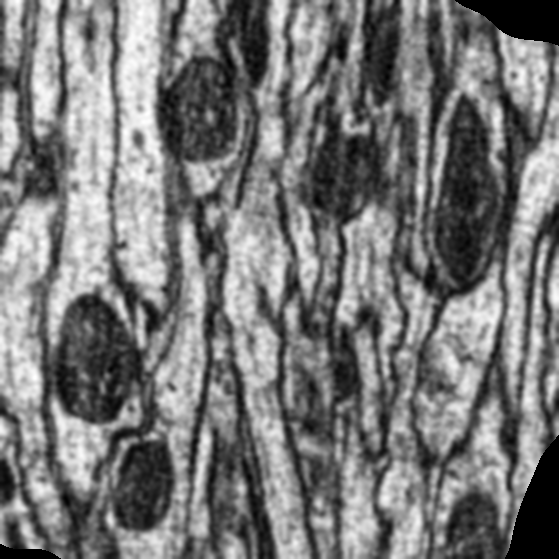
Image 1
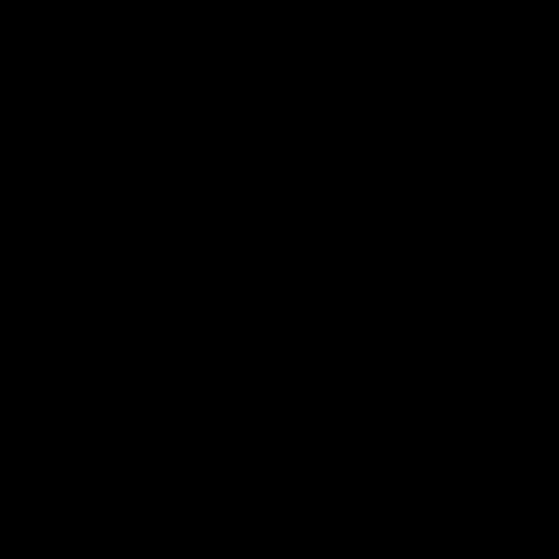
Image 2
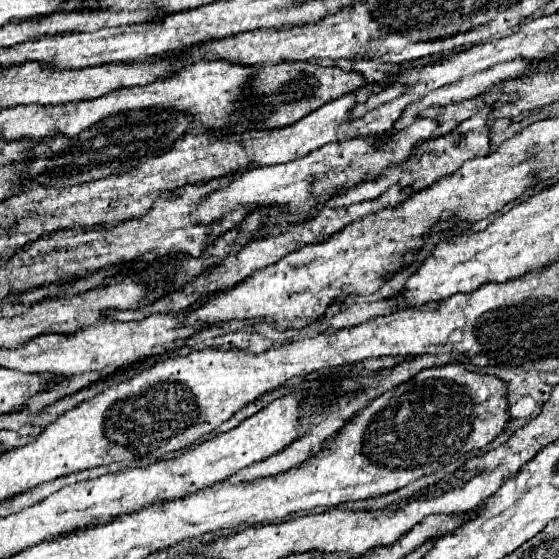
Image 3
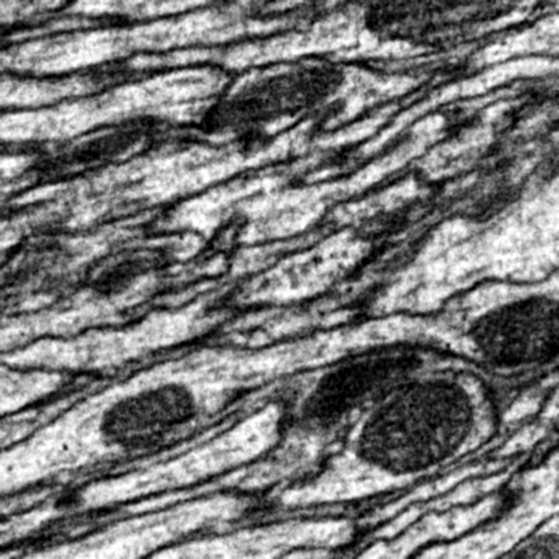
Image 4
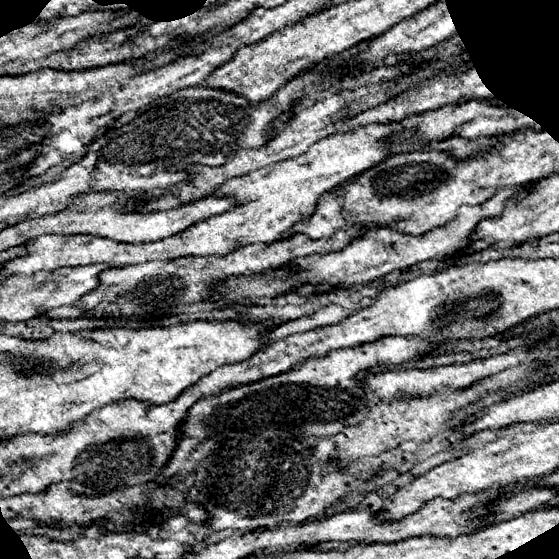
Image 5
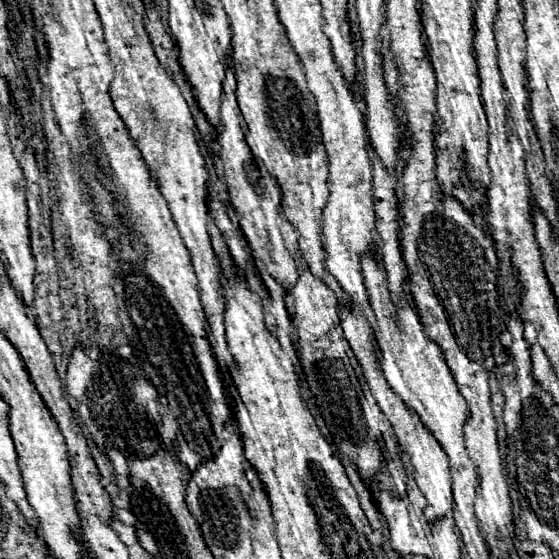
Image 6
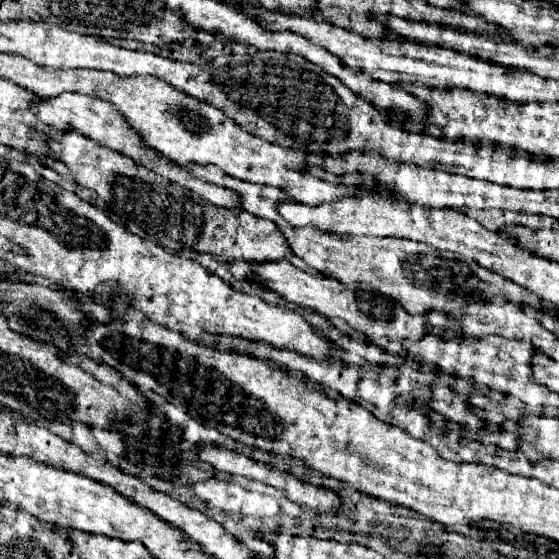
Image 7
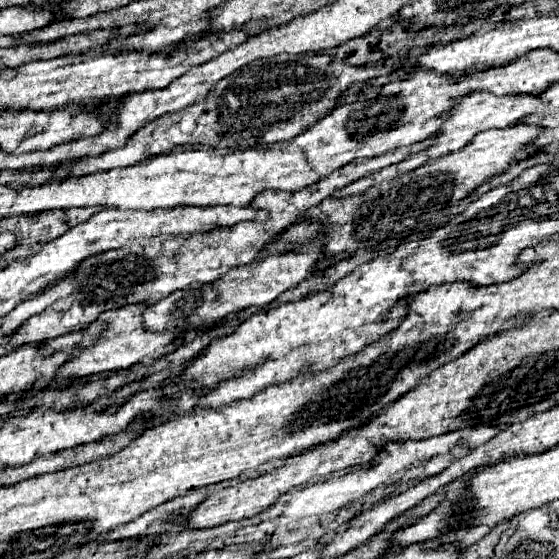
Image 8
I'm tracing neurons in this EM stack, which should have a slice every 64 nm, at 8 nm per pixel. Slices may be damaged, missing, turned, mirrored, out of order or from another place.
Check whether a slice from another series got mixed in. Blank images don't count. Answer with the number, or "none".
none

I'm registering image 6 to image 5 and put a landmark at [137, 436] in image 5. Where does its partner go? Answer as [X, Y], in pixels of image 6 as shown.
[226, 483]

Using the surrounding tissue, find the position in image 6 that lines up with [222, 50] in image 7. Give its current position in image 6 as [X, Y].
[505, 349]

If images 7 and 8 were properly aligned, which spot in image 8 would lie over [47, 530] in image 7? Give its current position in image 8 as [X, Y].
[511, 530]

